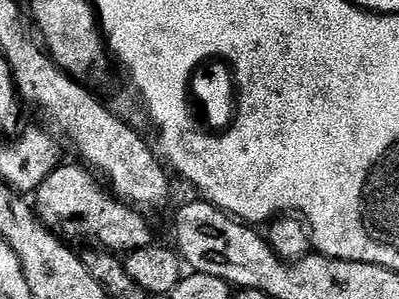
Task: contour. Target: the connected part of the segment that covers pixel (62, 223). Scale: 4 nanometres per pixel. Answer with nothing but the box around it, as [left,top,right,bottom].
[35,162,154,253]

